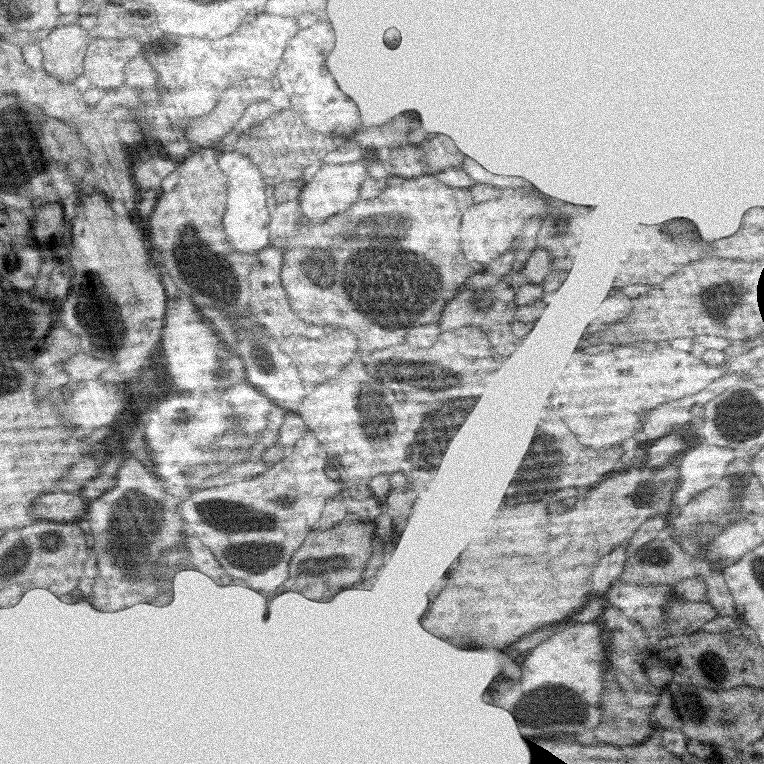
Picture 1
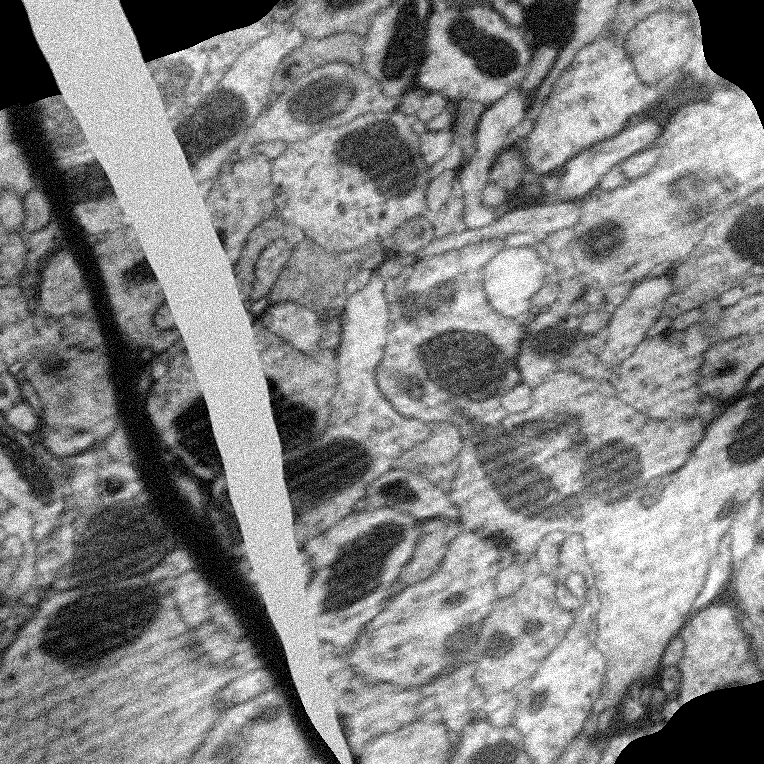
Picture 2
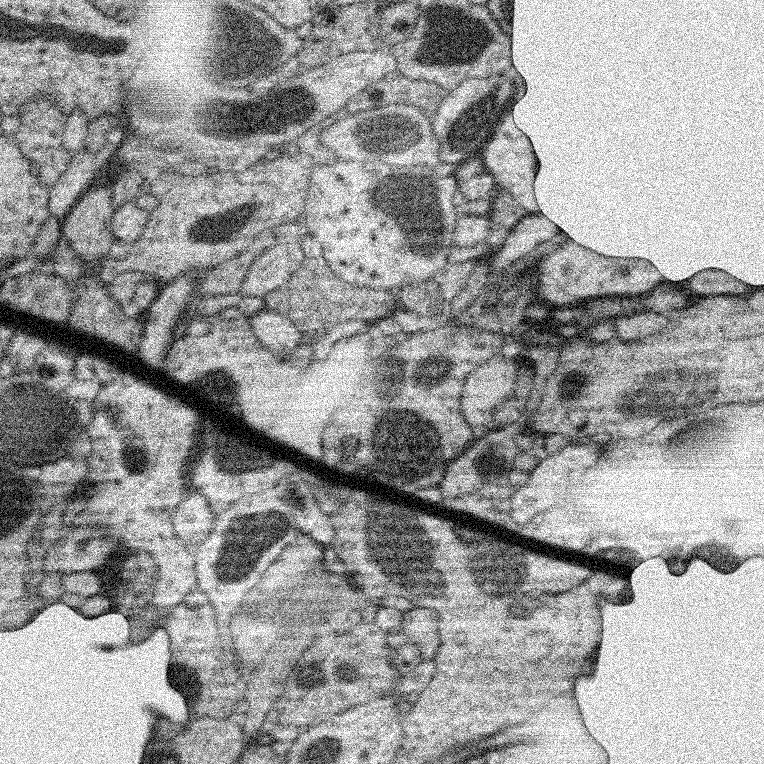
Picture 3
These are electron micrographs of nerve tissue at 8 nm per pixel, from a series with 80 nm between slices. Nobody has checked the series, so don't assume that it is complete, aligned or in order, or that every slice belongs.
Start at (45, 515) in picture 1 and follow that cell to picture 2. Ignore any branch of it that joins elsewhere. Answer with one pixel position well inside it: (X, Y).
(243, 689)

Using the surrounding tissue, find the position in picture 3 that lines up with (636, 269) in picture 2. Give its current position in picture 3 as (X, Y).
(582, 429)

